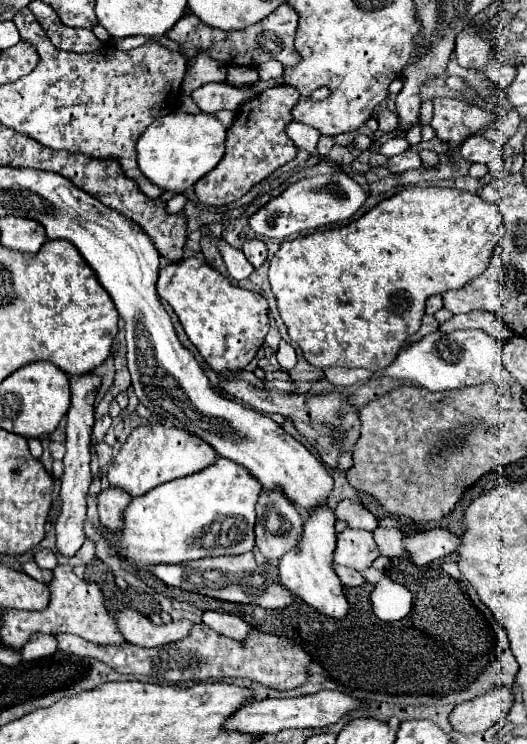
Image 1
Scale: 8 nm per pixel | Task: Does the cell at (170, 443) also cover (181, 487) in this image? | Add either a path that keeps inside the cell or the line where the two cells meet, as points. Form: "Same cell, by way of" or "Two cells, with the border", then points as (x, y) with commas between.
Two cells, with the border (142, 494), (149, 492), (153, 487), (164, 484), (164, 482), (200, 472), (200, 470), (208, 468), (208, 466), (211, 466), (216, 461)

